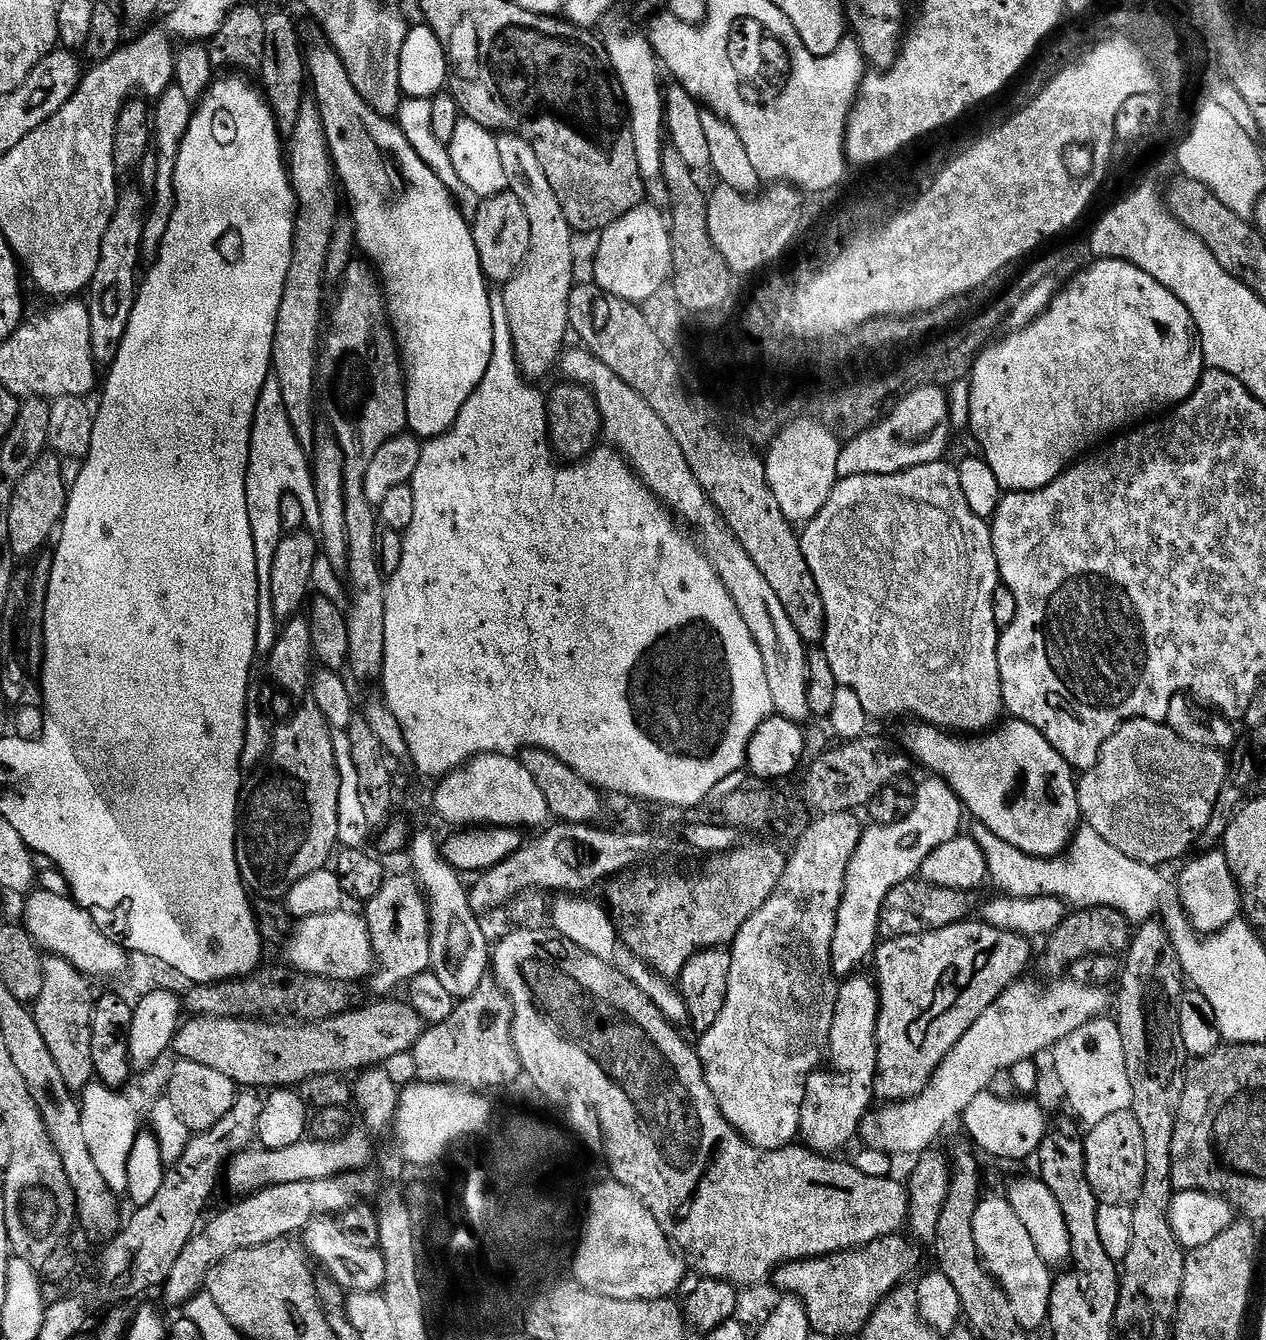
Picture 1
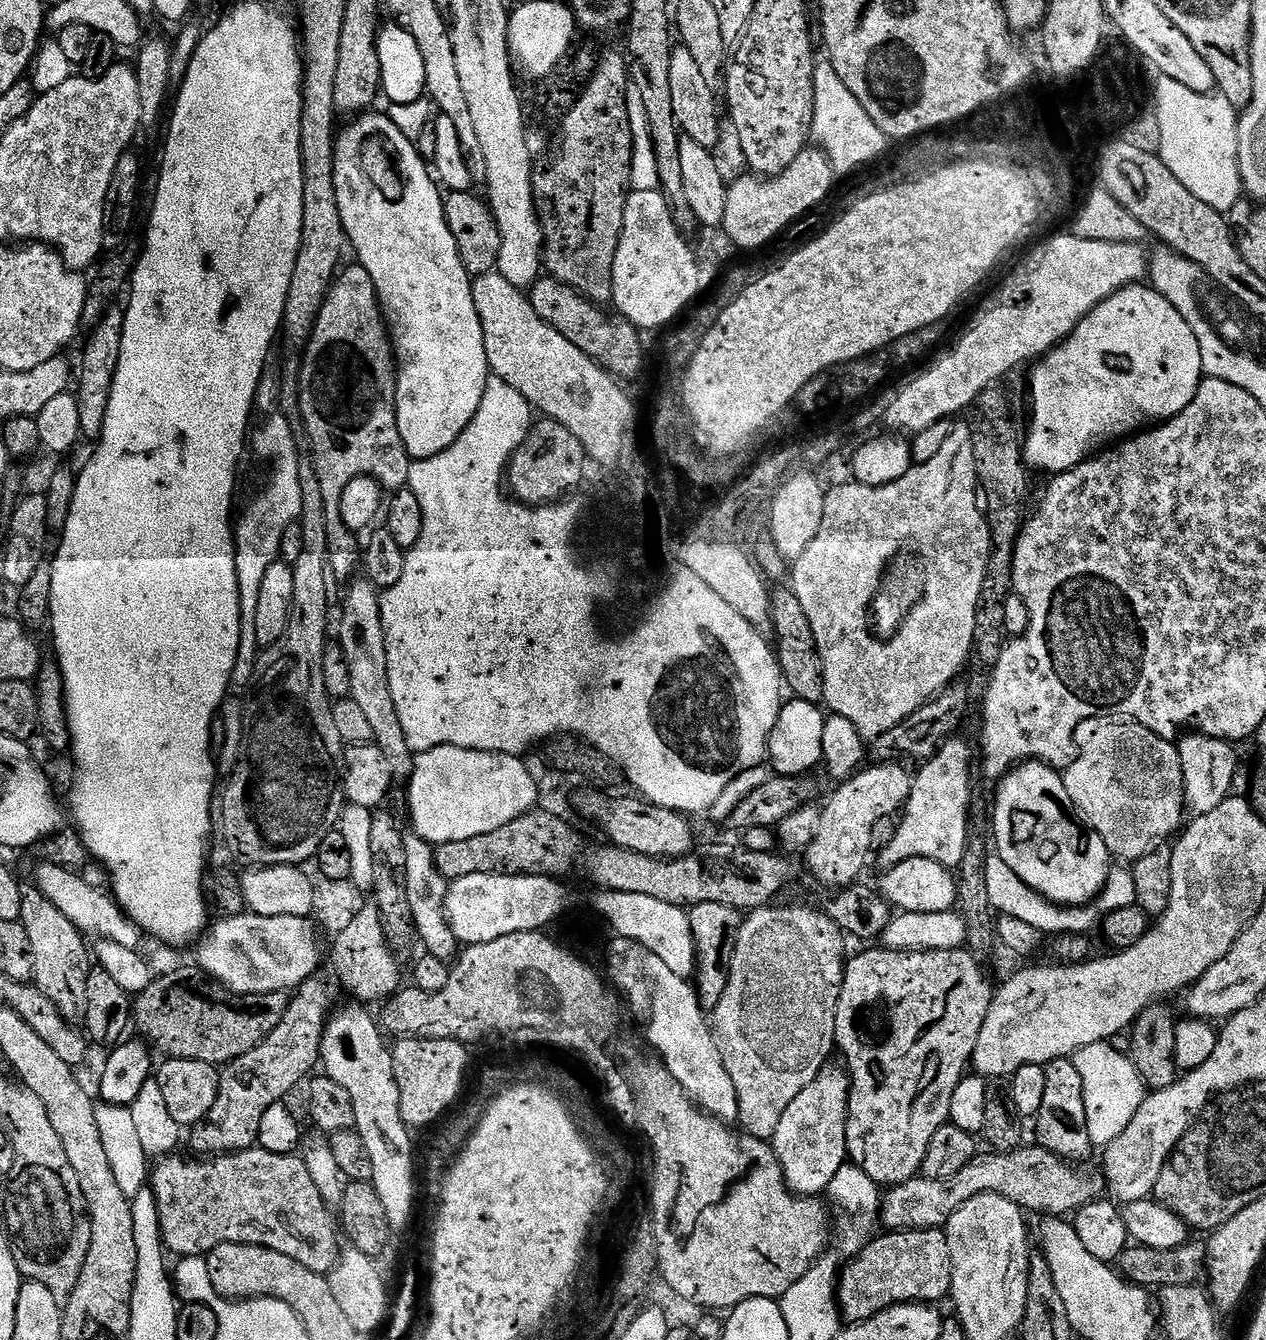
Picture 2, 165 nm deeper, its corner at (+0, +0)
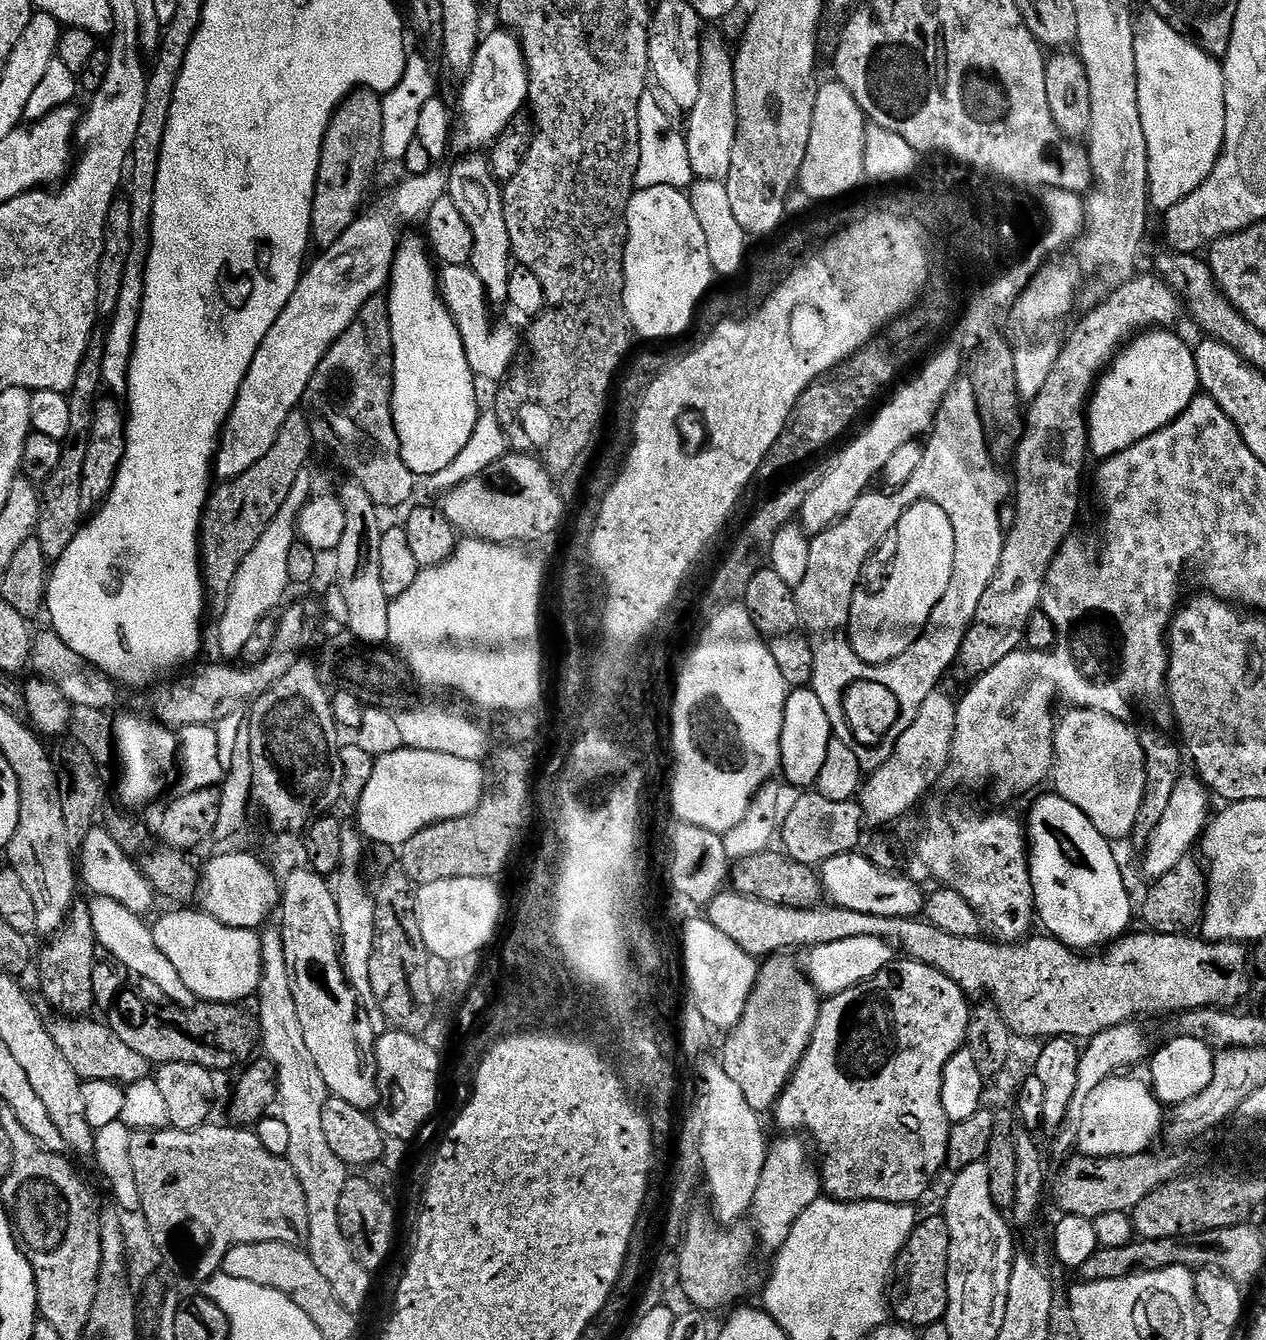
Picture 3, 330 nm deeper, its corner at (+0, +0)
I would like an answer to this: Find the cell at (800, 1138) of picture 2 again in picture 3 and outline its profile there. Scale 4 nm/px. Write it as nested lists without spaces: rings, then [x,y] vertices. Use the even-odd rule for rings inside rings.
[[[784,1134],[779,1138],[781,1140],[768,1149],[768,1157],[762,1166],[762,1178],[758,1178],[758,1190],[750,1209],[750,1221],[756,1227],[756,1236],[769,1254],[780,1251],[786,1238],[790,1238],[794,1222],[802,1218],[802,1210],[822,1196],[818,1164],[809,1145],[804,1145],[796,1134]]]

